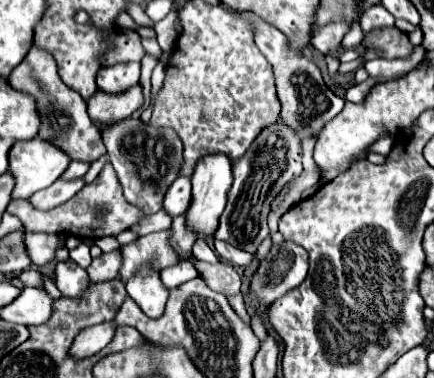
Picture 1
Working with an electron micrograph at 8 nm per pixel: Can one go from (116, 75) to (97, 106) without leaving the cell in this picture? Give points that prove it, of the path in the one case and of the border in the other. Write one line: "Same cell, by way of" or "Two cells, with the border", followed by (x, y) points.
Two cells, with the border (99, 90), (109, 93), (110, 95), (119, 95), (124, 94), (126, 91), (131, 90), (132, 87), (139, 85)

